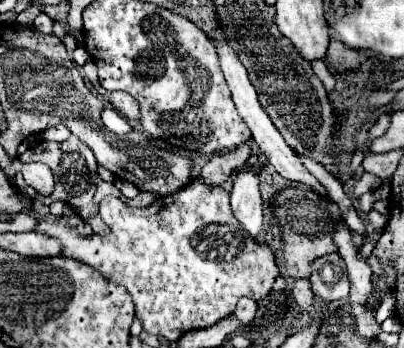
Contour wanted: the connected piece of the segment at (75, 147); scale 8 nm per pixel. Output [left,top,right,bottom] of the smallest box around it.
[18,136,156,234]

